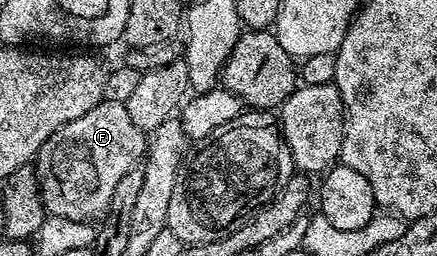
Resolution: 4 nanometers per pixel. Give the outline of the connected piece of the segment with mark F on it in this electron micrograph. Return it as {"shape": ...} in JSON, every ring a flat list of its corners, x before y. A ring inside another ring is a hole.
{"shape":[[99,100,80,119,72,119,40,147,36,158,39,191,47,214,62,219,97,222,110,207,112,190,133,165,145,158,147,134,132,123,121,101]]}

